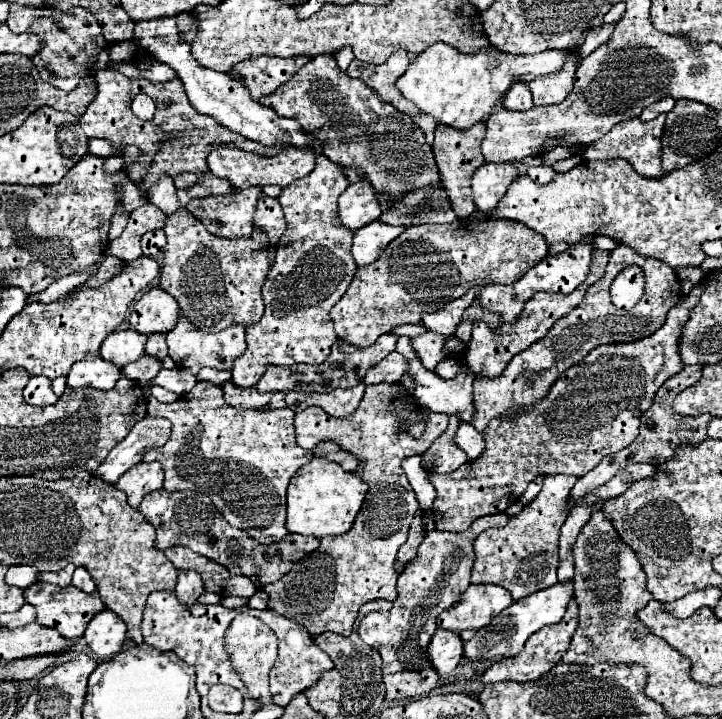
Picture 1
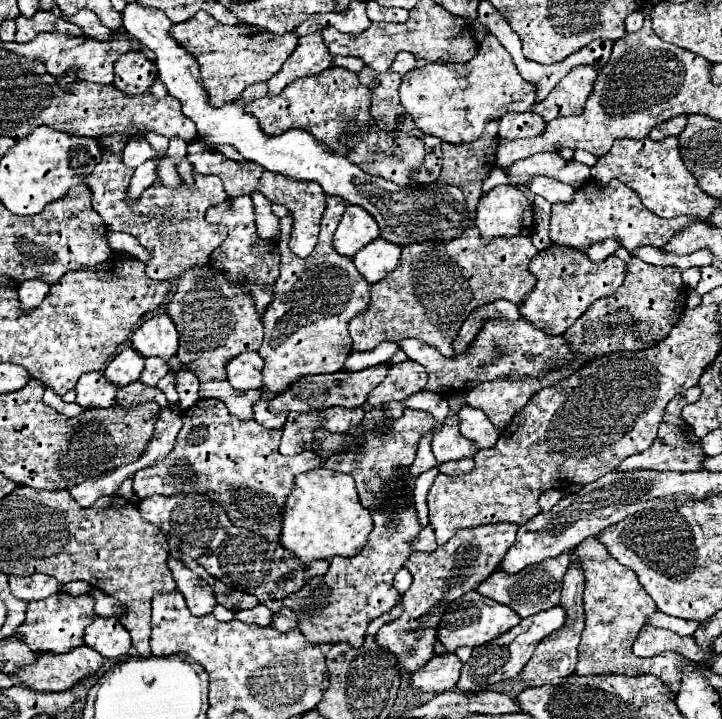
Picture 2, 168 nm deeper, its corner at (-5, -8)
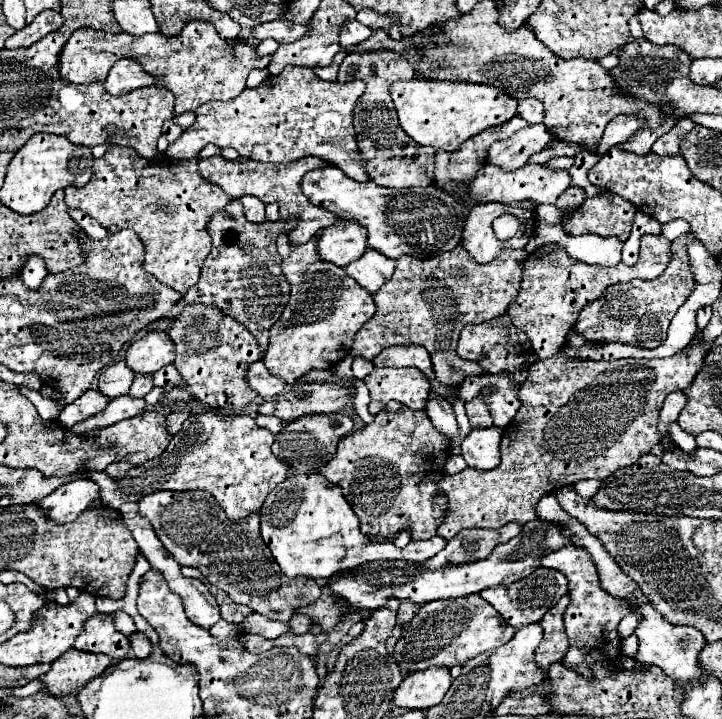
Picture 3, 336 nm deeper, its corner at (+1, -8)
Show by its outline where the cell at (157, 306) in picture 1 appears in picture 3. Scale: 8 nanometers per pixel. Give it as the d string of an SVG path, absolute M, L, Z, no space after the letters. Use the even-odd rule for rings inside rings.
M147 332L141 340L133 342L125 354L125 364L141 376L155 374L163 366L173 364L173 360L175 346L163 332Z

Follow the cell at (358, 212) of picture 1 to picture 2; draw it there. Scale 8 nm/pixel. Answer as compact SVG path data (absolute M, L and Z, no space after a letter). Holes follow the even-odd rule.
M349 204L333 236L333 244L339 254L355 256L365 244L379 238L379 226L365 208Z

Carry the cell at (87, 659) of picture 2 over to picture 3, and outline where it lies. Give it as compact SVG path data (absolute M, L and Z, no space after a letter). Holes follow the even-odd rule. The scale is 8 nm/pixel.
M69 648L51 664L51 670L41 678L45 682L45 692L55 698L75 696L83 684L103 674L105 668L109 668L113 662L115 660L105 654L89 654Z

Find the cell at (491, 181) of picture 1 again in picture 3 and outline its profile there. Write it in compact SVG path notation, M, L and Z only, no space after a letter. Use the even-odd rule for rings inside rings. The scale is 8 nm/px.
M477 204L477 208L471 208L469 216L467 216L467 222L465 222L465 228L463 228L463 236L461 236L461 246L469 252L469 256L479 262L479 264L489 264L493 262L501 250L505 248L511 248L511 250L517 250L517 248L523 248L529 240L529 236L533 234L533 228L535 228L535 220L531 220L531 212L527 208L521 208L517 204ZM501 214L513 214L519 218L521 226L517 230L517 234L509 240L499 240L495 234L493 234L493 228L491 228L491 222L501 216Z

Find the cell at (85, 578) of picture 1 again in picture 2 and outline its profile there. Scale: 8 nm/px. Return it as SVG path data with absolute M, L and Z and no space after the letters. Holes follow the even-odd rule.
M93 588L91 592L89 592L91 596L93 596L93 600L95 600L95 614L97 616L115 616L115 618L119 618L121 616L121 604L113 598L113 596L109 596L109 594L105 594L103 590L97 590L97 588Z

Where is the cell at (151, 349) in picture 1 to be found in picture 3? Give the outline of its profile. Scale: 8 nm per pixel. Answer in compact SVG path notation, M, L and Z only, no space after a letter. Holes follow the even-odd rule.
M135 376L133 384L131 384L131 390L129 390L129 396L131 398L143 398L151 388L153 388L153 378L151 376Z

